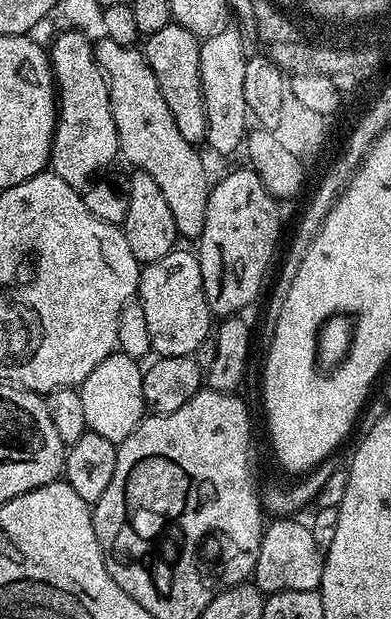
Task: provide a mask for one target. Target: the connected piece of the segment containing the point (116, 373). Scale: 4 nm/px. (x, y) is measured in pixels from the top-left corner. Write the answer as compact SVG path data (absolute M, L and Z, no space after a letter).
M109 354L82 382L78 395L84 404L86 429L94 430L96 436L111 438L115 444L132 436L135 425L147 413L144 392L142 391L143 367L127 354Z

